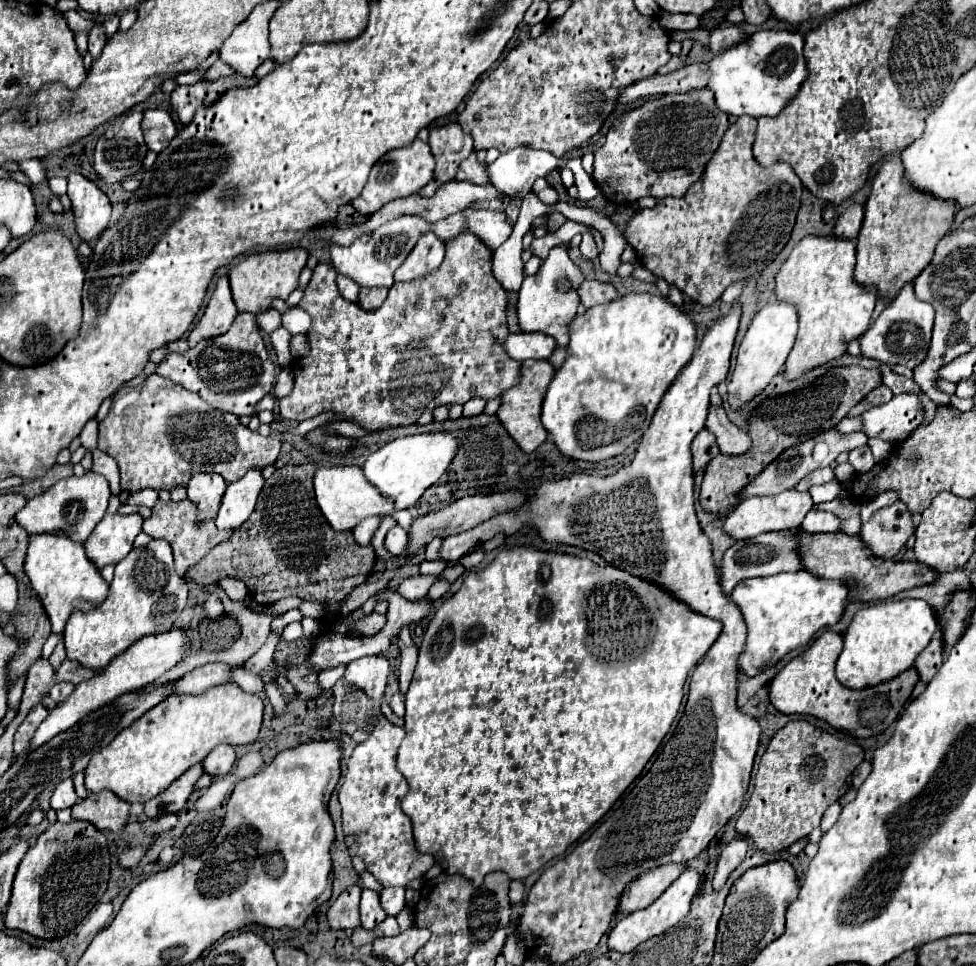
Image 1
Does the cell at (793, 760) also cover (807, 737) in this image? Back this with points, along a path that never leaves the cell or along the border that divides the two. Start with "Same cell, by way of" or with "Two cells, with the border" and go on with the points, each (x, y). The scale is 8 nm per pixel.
Same cell, by way of (799, 749)

